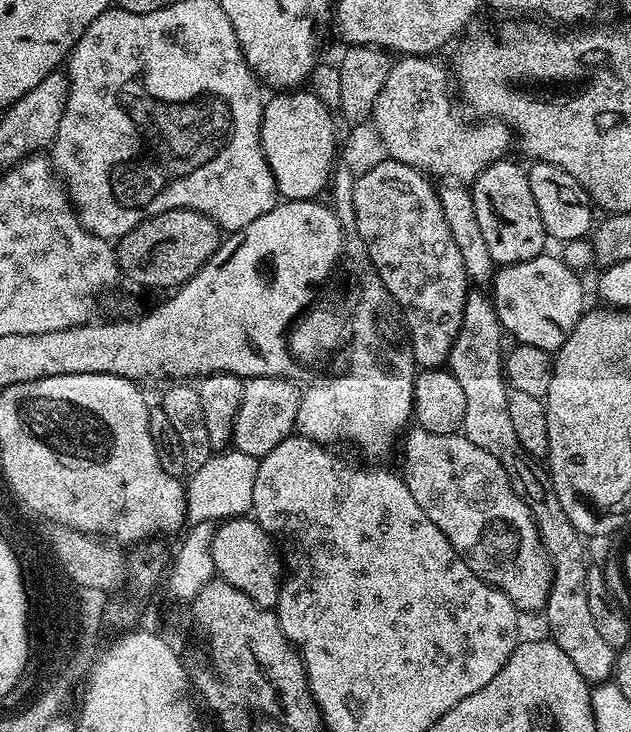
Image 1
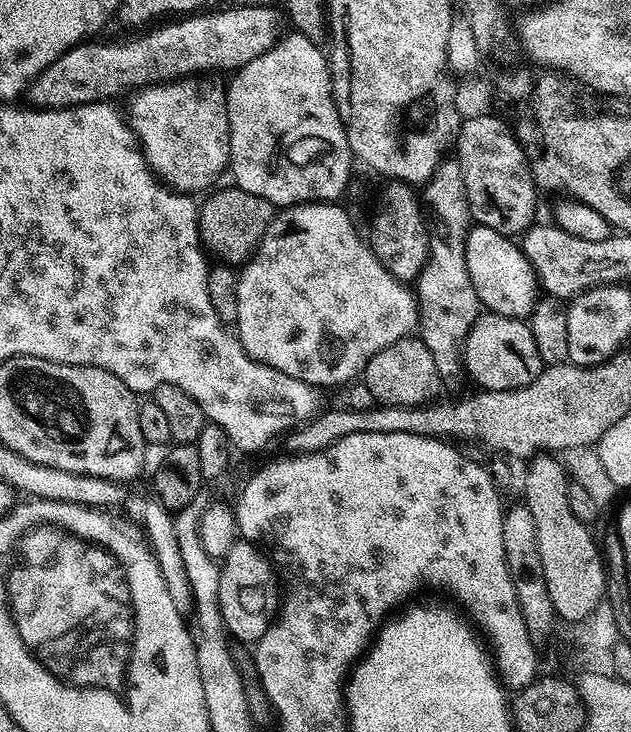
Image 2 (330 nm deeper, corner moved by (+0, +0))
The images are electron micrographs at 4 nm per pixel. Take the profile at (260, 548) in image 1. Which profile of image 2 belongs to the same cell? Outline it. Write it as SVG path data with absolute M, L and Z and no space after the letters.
M237 542L220 564L220 609L229 637L248 646L255 645L277 619L281 600L282 592L271 559L257 545Z

